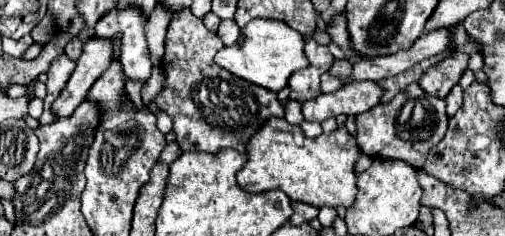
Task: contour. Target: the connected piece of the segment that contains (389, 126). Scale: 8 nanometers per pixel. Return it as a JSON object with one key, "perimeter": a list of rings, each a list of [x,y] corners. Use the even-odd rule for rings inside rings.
{"perimeter":[[[416,82],[398,92],[388,104],[378,104],[372,110],[360,114],[358,122],[358,146],[372,158],[402,160],[414,168],[422,168],[428,152],[444,138],[448,128],[446,104],[440,98],[428,96]]]}

